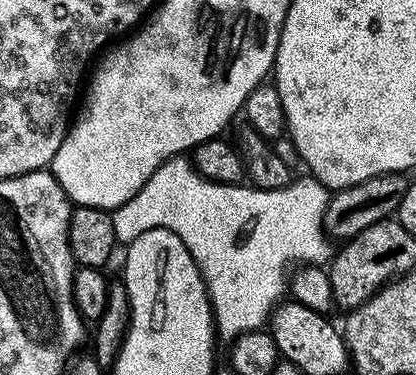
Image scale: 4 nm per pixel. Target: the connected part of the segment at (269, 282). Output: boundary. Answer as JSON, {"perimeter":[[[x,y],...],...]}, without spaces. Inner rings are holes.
{"perimeter":[[[168,157],[164,159],[160,167],[151,174],[149,181],[145,181],[143,188],[140,189],[132,199],[122,203],[120,207],[114,208],[111,217],[113,221],[113,233],[115,234],[116,240],[123,245],[130,245],[137,237],[141,237],[143,231],[157,229],[158,227],[161,229],[169,229],[173,233],[177,233],[177,237],[181,237],[185,249],[189,249],[189,253],[193,257],[193,261],[197,265],[197,269],[201,273],[201,277],[207,286],[207,295],[211,299],[211,312],[215,314],[215,330],[218,338],[220,340],[227,339],[226,341],[234,341],[238,339],[240,335],[247,335],[251,331],[260,330],[260,328],[270,320],[272,311],[279,306],[281,300],[284,298],[285,292],[288,290],[289,272],[292,268],[296,265],[323,265],[332,258],[333,243],[327,232],[323,229],[323,218],[327,212],[329,191],[318,179],[314,177],[306,178],[307,179],[296,178],[294,181],[288,183],[287,186],[278,187],[272,191],[260,191],[259,188],[254,185],[214,183],[199,175],[199,172],[195,170],[190,158]]]}

